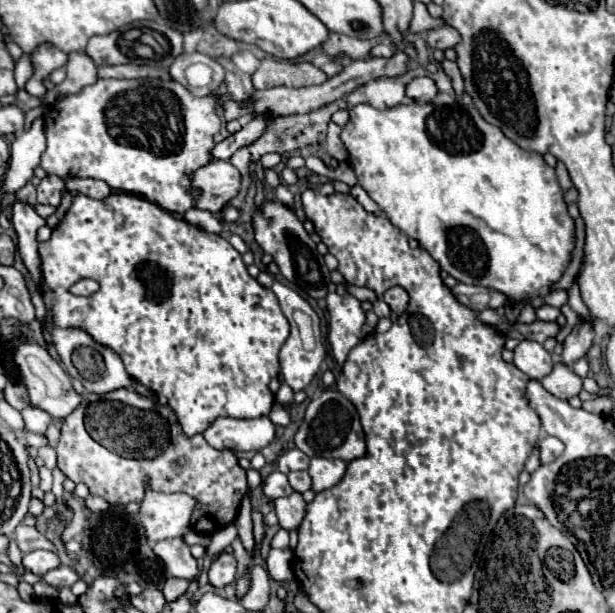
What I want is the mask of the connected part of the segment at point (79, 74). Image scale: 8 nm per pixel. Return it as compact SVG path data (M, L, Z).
M71 52L65 72L67 72L67 78L61 84L57 84L45 92L45 96L43 96L45 104L53 104L55 100L69 96L69 94L79 94L85 86L91 86L97 82L97 66L93 64L93 60L87 54Z

